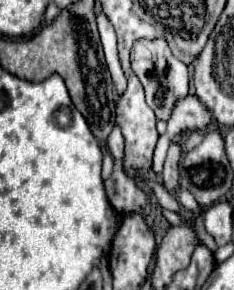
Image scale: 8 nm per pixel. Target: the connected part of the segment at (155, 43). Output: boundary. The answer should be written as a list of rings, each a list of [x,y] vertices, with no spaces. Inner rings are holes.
[[[137,39],[137,43],[133,43],[133,49],[131,49],[131,69],[139,77],[143,89],[145,89],[147,105],[155,111],[157,119],[167,121],[175,101],[189,93],[189,69],[187,69],[187,65],[181,63],[173,55],[173,51],[165,43],[165,39]]]

